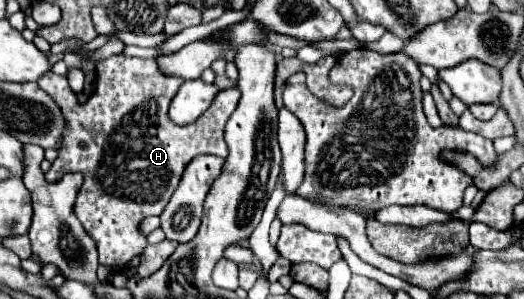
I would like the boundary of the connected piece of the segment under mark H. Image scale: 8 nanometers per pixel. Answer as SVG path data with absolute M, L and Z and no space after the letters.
M115 55L109 59L101 59L95 63L97 79L95 91L83 105L75 105L75 99L69 95L49 95L65 117L65 131L63 143L59 149L59 157L53 161L51 169L45 173L45 179L55 183L69 171L81 171L85 175L83 187L75 201L75 215L85 227L85 231L95 239L99 249L99 263L111 267L113 271L123 271L123 267L143 253L147 247L145 235L139 231L139 225L149 215L161 215L167 201L175 193L179 179L197 155L219 155L227 157L227 145L223 139L223 129L231 113L239 103L239 89L221 91L221 97L213 101L211 109L201 115L201 123L189 125L175 125L169 119L169 103L175 97L183 79L175 75L167 75L159 69L155 59L139 59L139 57L125 57Z

